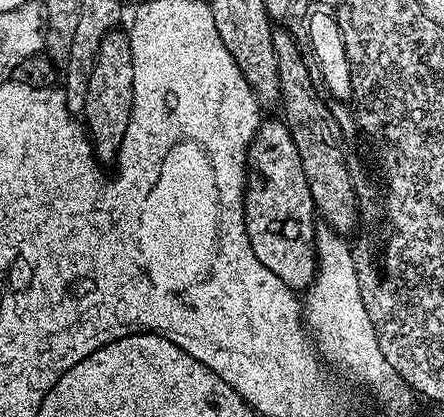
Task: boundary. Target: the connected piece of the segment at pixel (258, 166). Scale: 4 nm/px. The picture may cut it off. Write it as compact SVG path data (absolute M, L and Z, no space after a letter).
M261 120L256 138L248 148L248 168L244 186L244 222L250 239L250 247L254 247L254 255L266 267L266 271L274 271L286 287L293 291L307 290L316 278L316 230L318 228L318 212L314 199L310 195L310 183L306 183L306 171L302 171L302 158L298 155L298 147L290 135L283 120Z

